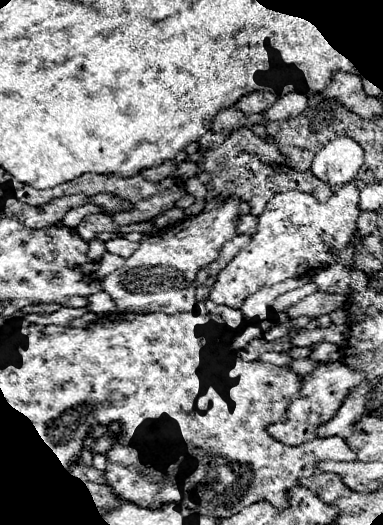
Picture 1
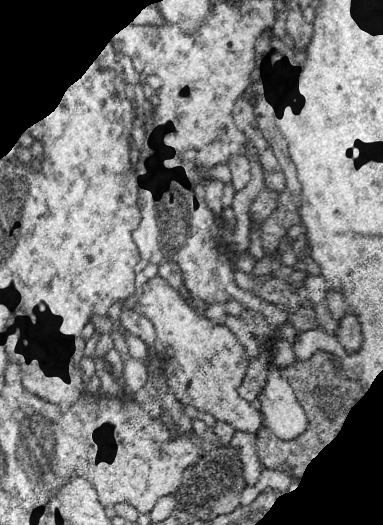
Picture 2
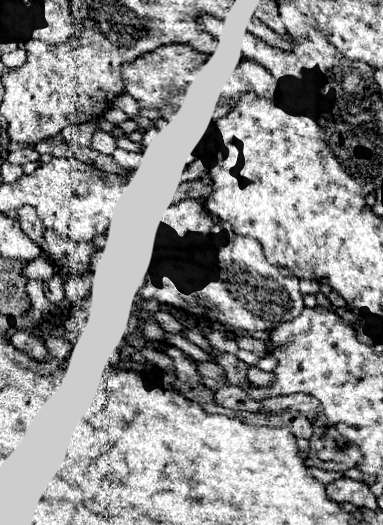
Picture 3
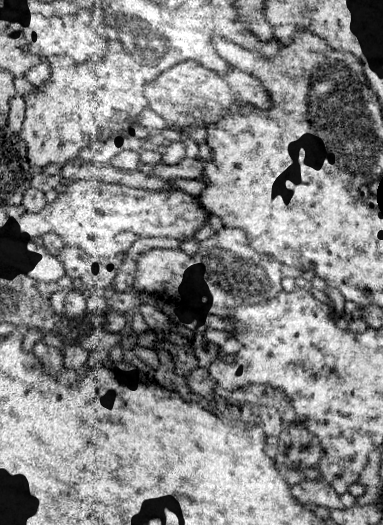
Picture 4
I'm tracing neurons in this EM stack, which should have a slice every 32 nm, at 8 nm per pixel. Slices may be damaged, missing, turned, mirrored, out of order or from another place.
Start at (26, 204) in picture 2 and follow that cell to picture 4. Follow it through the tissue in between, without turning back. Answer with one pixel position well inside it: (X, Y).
(268, 172)

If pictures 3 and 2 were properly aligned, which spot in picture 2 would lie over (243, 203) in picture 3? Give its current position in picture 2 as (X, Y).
(114, 263)

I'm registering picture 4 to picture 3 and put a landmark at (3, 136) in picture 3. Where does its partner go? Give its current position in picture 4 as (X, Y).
(25, 159)

